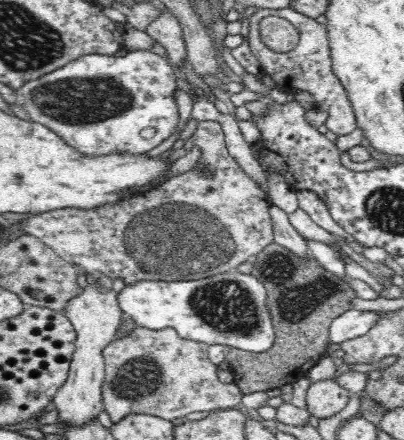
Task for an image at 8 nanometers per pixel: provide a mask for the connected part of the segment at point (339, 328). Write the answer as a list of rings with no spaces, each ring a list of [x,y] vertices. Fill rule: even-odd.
[[[354,308],[348,310],[331,321],[328,345],[341,344],[343,341],[366,335],[369,329],[372,329],[372,326],[386,314],[379,311],[360,311]]]

